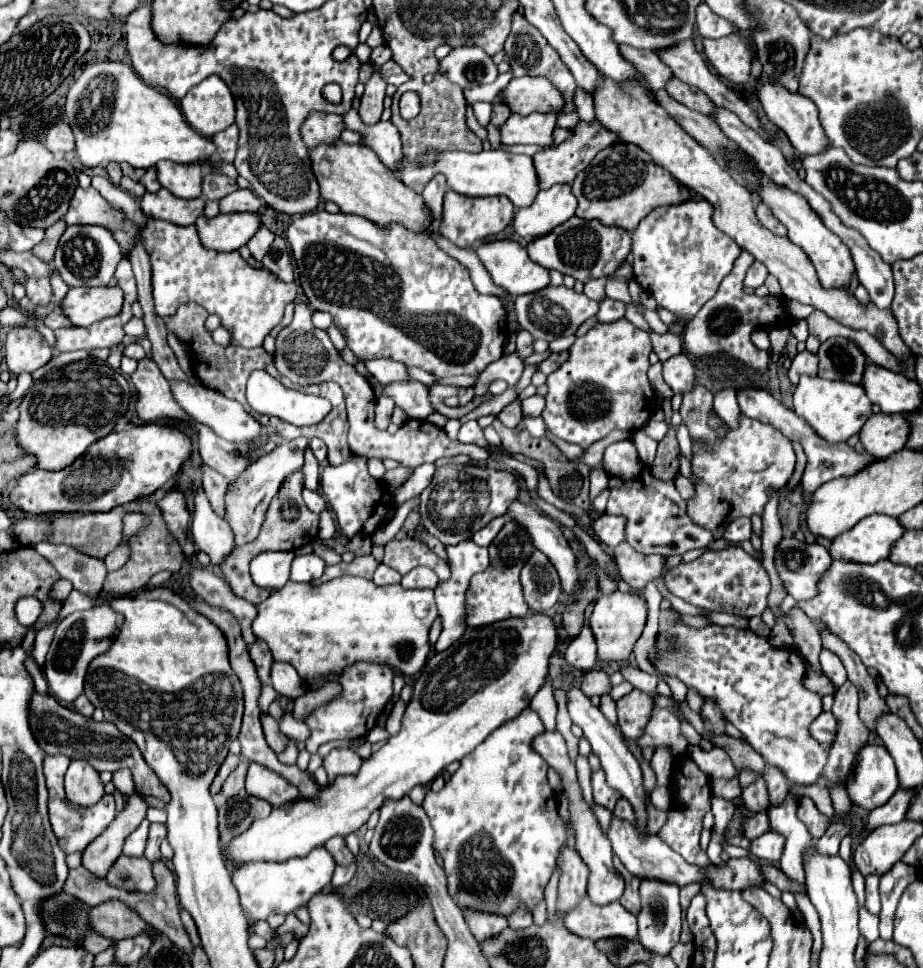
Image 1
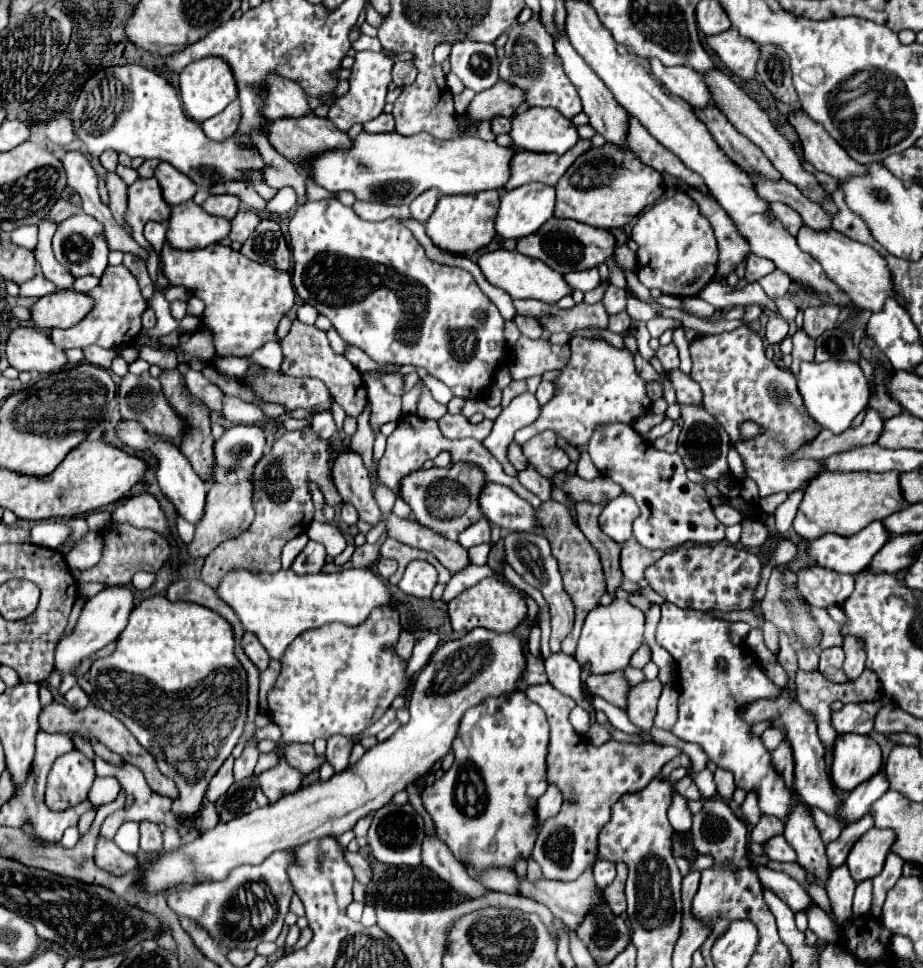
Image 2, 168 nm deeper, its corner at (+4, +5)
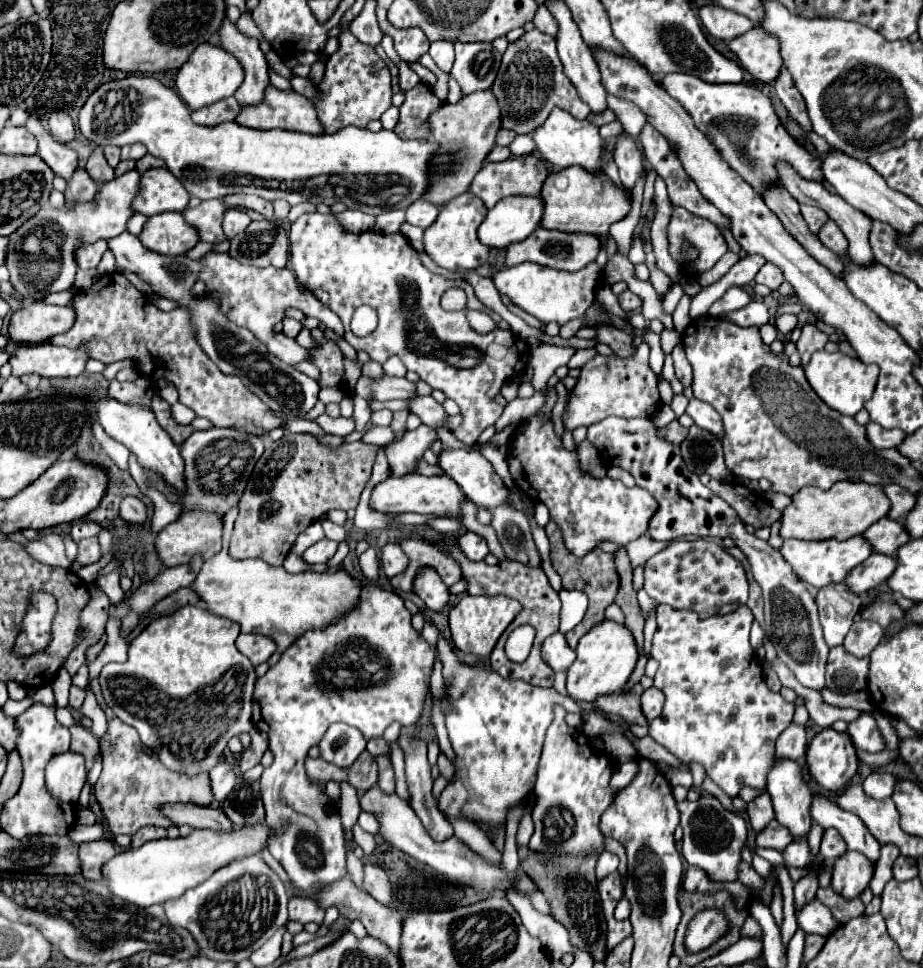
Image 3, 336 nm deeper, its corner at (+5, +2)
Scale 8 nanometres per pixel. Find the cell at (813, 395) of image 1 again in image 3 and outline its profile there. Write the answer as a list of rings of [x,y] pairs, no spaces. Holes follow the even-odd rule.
[[[822,350],[822,352],[816,352],[810,358],[810,364],[806,366],[804,372],[806,372],[806,378],[808,378],[810,386],[812,386],[812,390],[822,398],[822,402],[828,408],[832,408],[832,410],[836,410],[840,414],[846,414],[846,416],[856,416],[864,408],[864,404],[868,402],[868,398],[874,392],[878,366],[864,364],[858,358],[844,356],[842,352],[828,354],[826,350]]]

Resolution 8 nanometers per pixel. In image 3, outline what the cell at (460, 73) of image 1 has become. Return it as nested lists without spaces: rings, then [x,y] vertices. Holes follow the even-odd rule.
[[[456,42],[456,60],[450,76],[460,84],[464,94],[486,90],[492,86],[500,68],[502,54],[488,42]]]

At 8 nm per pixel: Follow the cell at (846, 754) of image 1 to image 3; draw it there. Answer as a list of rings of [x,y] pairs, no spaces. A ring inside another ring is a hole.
[[[858,620],[852,624],[852,628],[844,640],[844,650],[856,658],[866,658],[880,644],[882,634],[884,632],[876,622]]]

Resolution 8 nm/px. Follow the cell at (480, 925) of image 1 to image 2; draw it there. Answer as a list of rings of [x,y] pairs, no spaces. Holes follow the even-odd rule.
[[[425,835],[421,845],[421,863],[439,875],[445,883],[455,887],[459,893],[463,893],[467,899],[477,899],[485,895],[487,891],[481,887],[481,883],[469,879],[465,873],[465,867],[453,857],[449,847],[437,837],[437,835]]]

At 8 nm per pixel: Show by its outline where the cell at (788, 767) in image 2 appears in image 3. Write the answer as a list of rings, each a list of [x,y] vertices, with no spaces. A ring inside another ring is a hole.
[[[790,724],[776,740],[776,756],[788,760],[802,760],[806,754],[806,732],[804,726]]]

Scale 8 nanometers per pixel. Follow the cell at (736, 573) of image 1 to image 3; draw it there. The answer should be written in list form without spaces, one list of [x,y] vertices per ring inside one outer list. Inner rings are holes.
[[[676,540],[668,544],[660,554],[652,556],[644,566],[644,590],[658,604],[674,606],[676,610],[694,610],[702,618],[712,614],[730,614],[748,600],[748,578],[742,562],[730,556],[722,546],[712,540]]]

